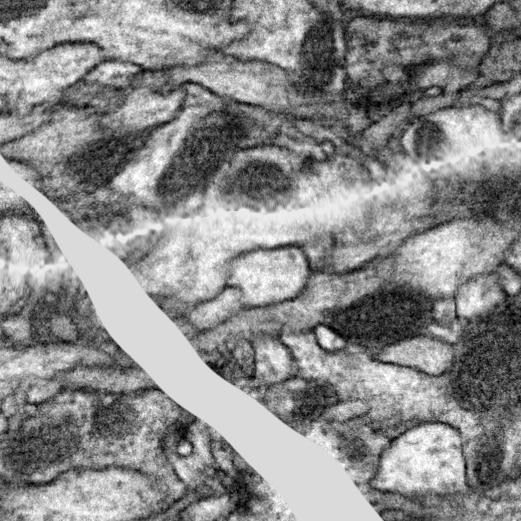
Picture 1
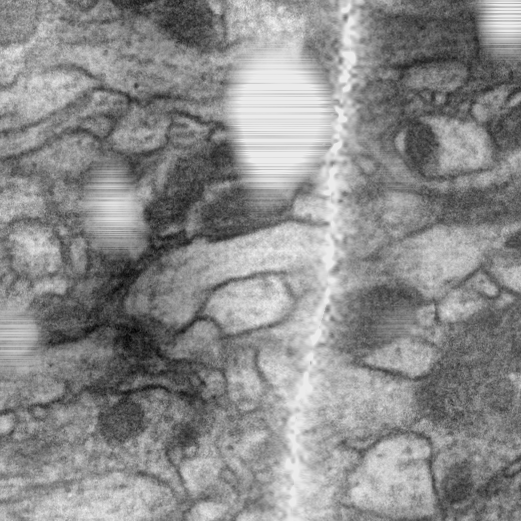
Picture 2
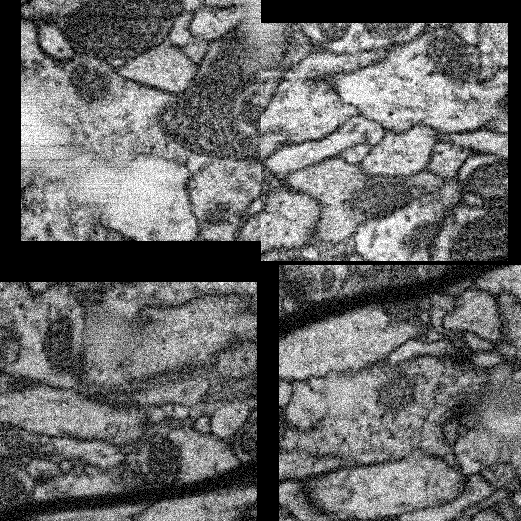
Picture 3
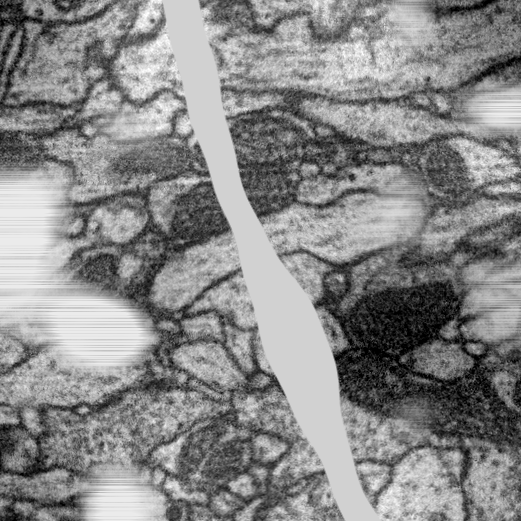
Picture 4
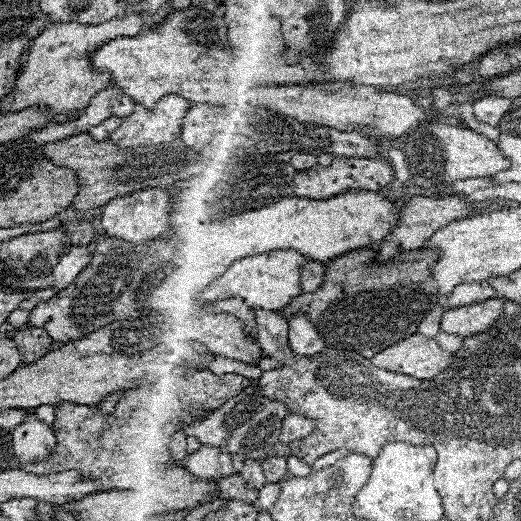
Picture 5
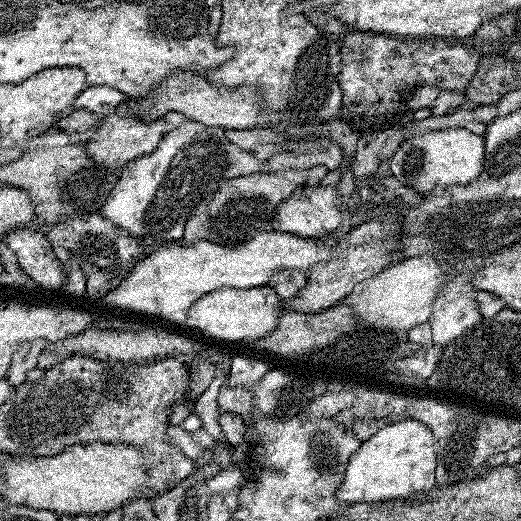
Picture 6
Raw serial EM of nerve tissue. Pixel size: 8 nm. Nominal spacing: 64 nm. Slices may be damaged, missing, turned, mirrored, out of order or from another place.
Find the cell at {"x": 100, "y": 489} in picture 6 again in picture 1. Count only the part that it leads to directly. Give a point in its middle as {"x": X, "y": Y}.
{"x": 85, "y": 503}

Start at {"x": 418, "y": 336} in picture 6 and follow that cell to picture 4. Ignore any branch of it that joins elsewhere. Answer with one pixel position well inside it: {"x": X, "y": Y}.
{"x": 450, "y": 331}

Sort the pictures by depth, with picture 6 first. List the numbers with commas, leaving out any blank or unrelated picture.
6, 1, 2, 3, 5, 4

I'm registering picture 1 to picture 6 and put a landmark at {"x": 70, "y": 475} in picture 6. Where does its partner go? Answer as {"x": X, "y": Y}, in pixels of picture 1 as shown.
{"x": 64, "y": 500}

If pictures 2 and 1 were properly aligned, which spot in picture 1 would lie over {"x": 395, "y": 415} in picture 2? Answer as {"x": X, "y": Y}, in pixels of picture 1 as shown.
{"x": 422, "y": 407}

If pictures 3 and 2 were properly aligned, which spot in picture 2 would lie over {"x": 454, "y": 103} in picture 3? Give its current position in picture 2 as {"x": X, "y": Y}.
{"x": 200, "y": 73}

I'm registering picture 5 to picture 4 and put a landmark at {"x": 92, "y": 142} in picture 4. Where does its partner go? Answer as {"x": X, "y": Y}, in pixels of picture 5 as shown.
{"x": 103, "y": 147}

